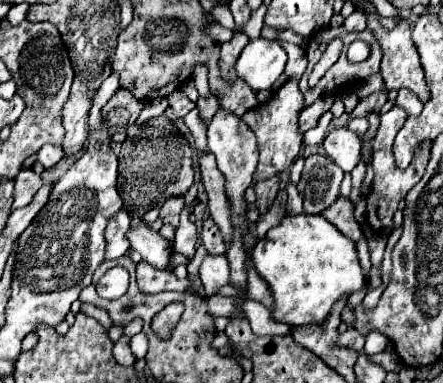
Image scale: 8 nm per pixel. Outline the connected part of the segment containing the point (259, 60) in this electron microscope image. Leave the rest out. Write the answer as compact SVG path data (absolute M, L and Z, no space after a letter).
M253 39L237 59L237 75L249 83L253 91L269 91L281 77L287 63L287 53L277 41Z

